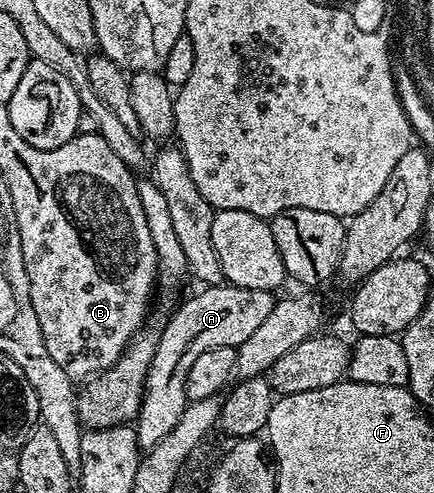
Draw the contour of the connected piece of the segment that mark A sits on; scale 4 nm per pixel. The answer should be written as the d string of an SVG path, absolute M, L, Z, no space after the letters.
M220 283L200 288L200 293L192 295L188 301L178 302L175 314L158 330L159 342L150 371L147 373L147 386L143 389L143 403L134 422L135 434L139 437L140 450L146 451L157 447L173 427L188 405L185 379L193 359L201 351L213 347L238 347L261 327L269 311L273 311L277 300L272 291L253 291L253 287L237 287Z

